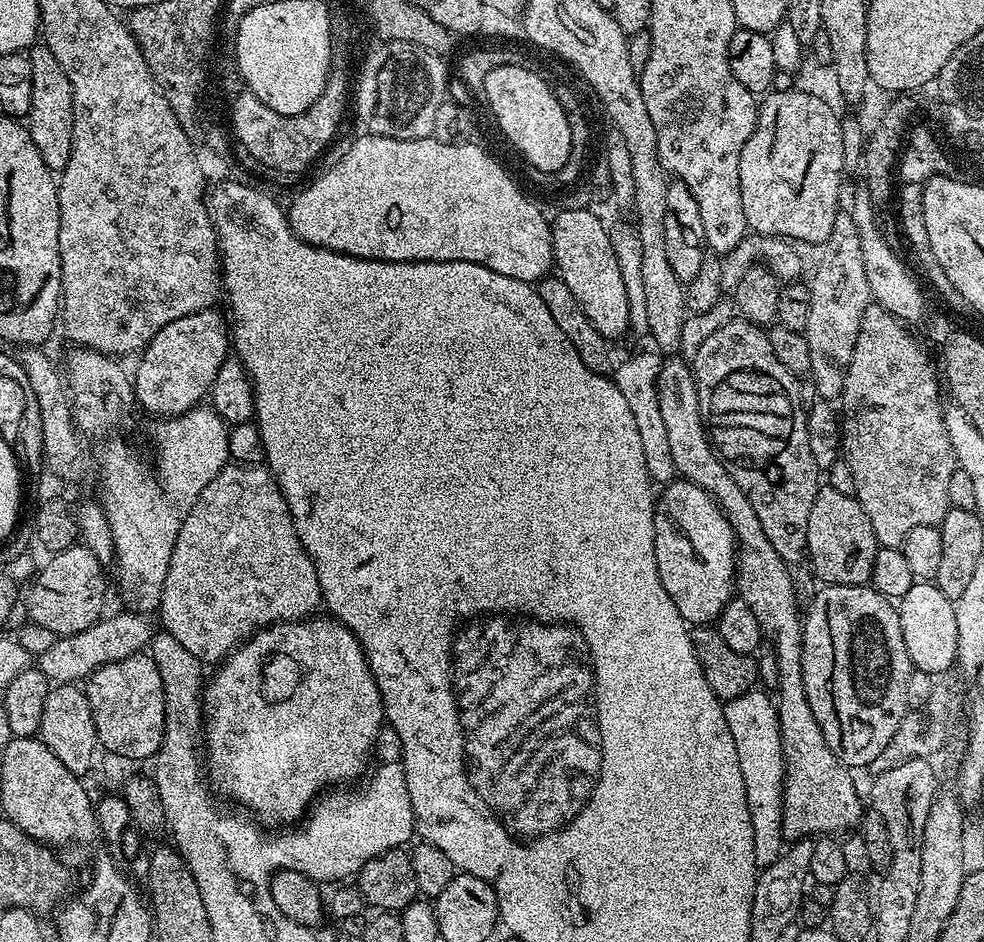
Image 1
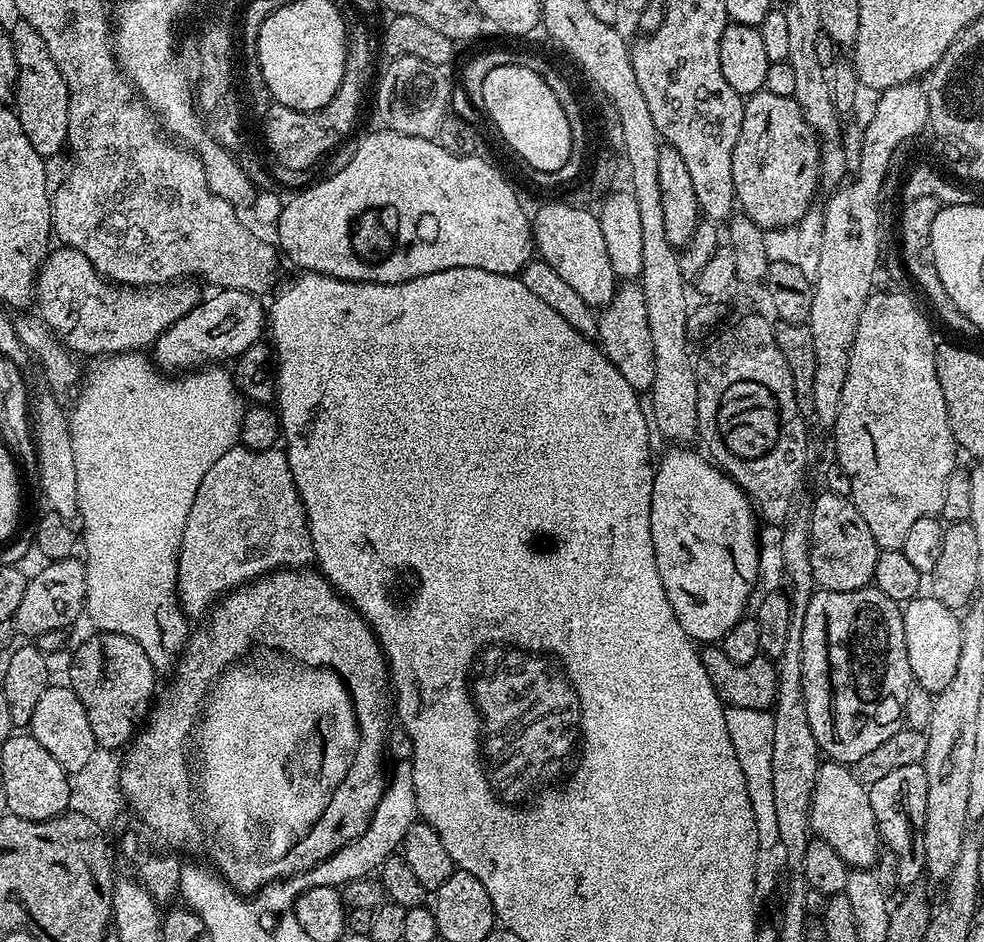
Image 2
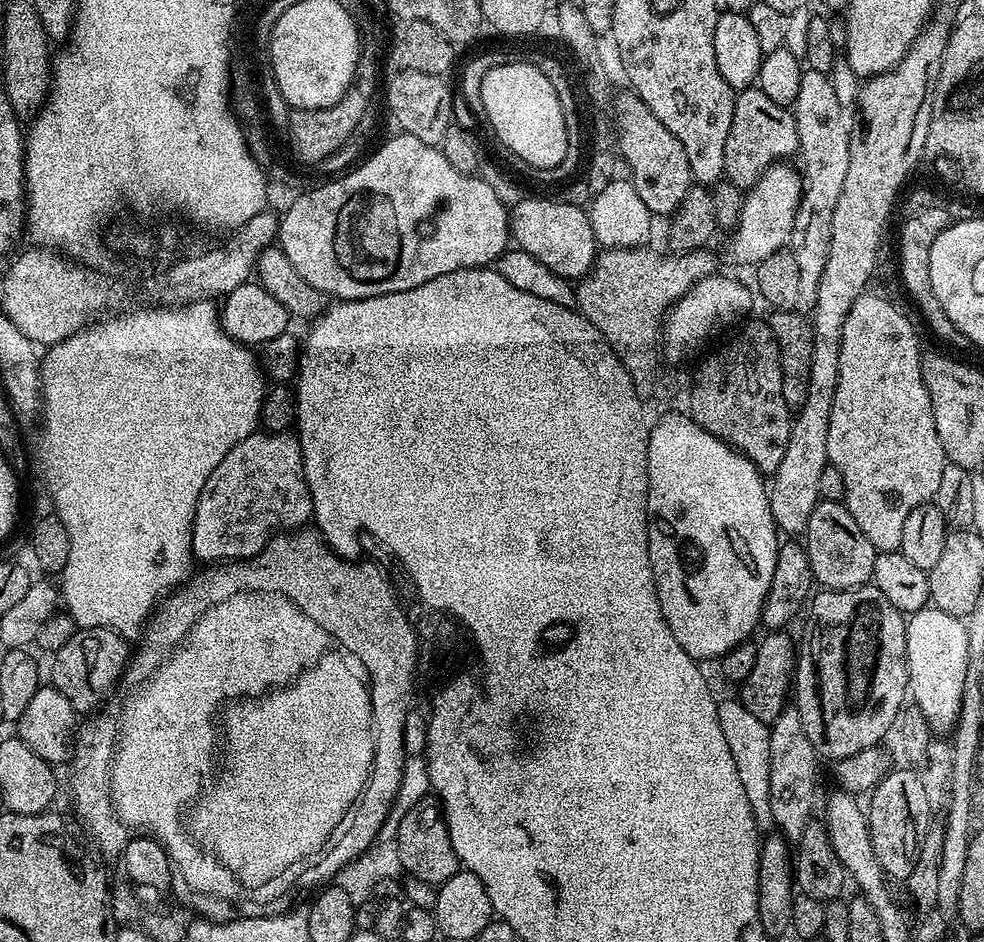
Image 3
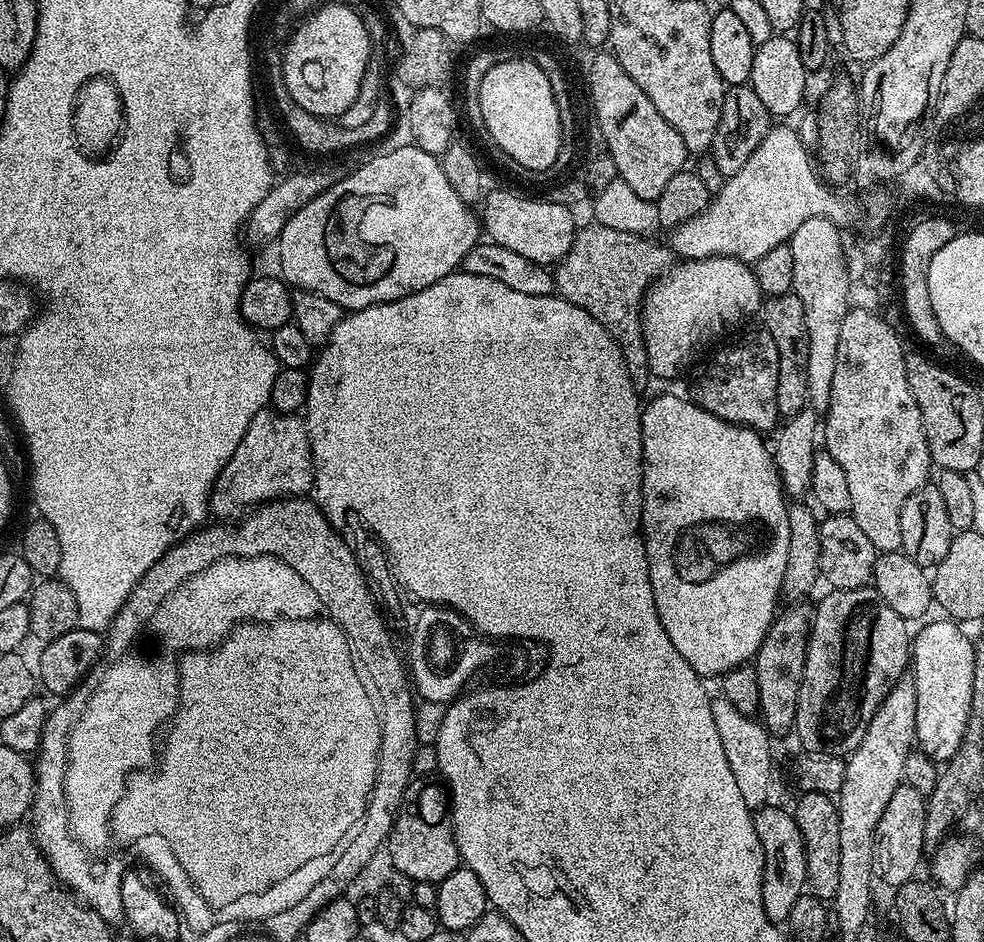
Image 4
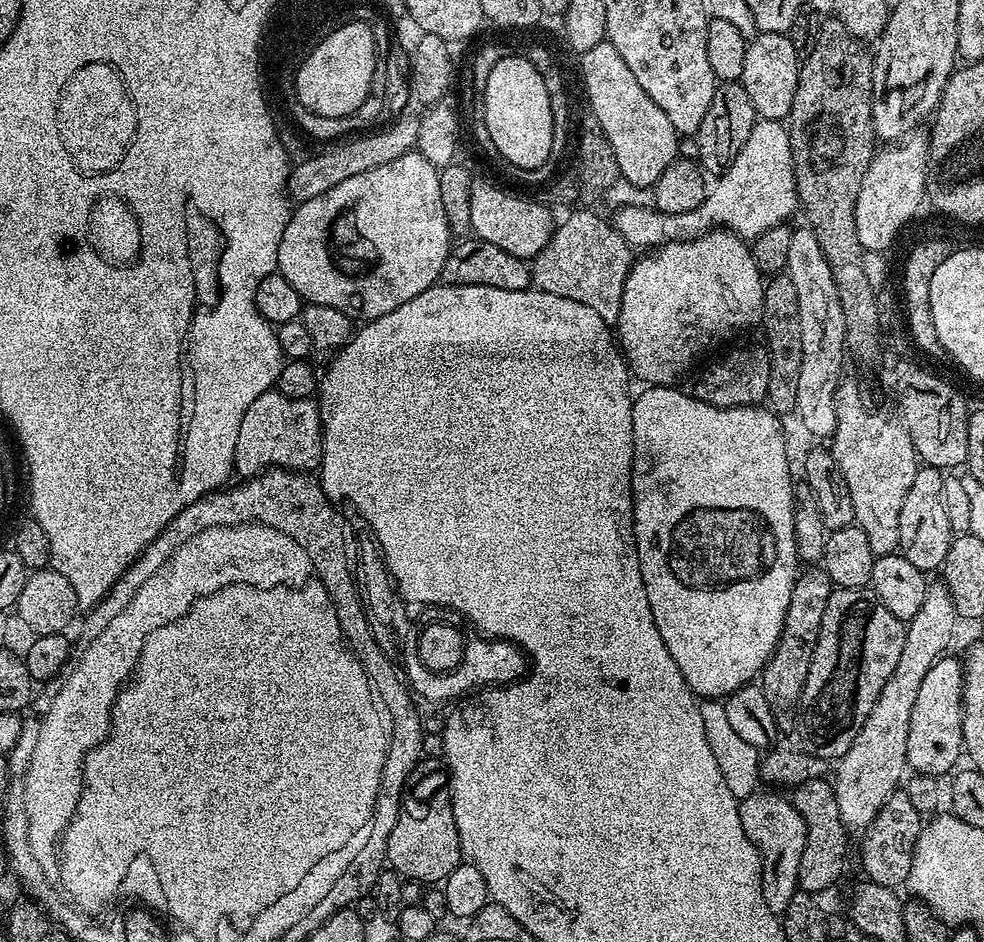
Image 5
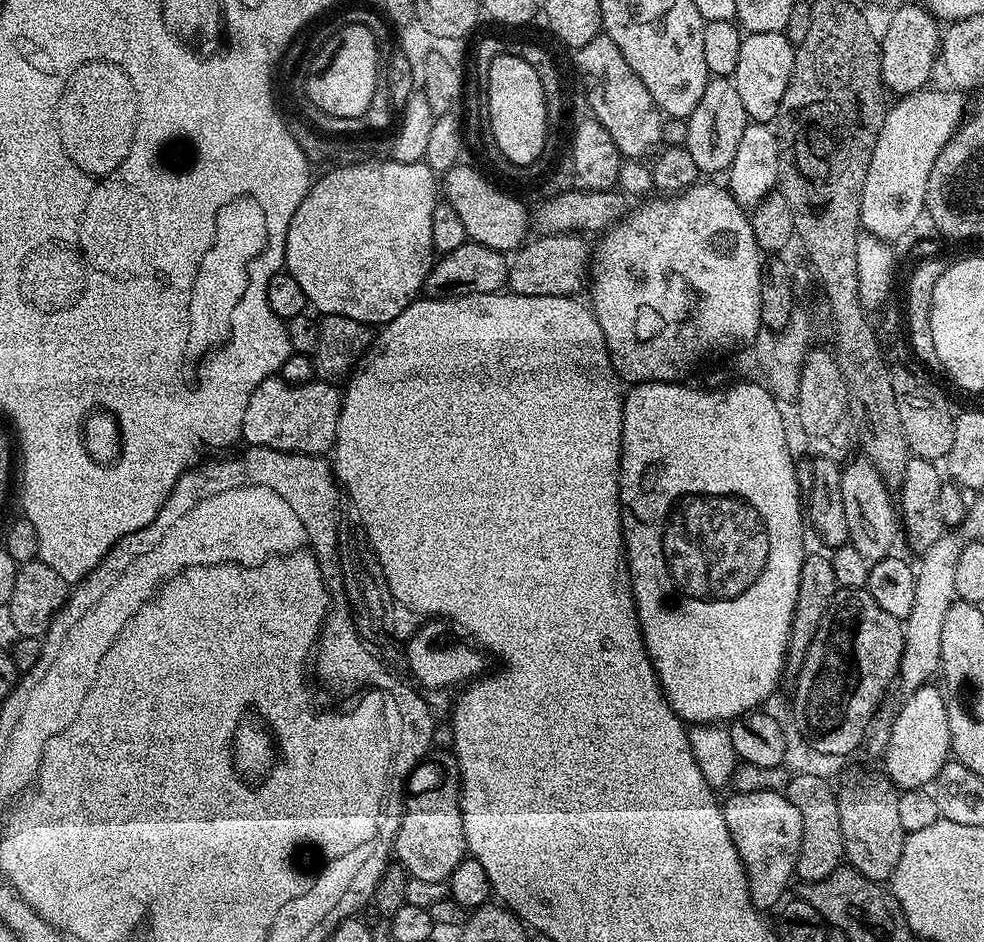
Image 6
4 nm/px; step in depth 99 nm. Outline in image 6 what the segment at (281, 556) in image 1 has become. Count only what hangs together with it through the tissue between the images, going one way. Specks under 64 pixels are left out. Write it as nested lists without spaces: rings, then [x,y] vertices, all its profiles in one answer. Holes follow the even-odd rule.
[[[281,378],[263,380],[250,394],[250,402],[246,402],[246,414],[242,414],[242,430],[240,435],[243,443],[257,448],[277,448],[283,452],[305,452],[311,456],[331,453],[336,443],[338,418],[342,392],[335,383],[312,378],[309,384],[287,384]]]

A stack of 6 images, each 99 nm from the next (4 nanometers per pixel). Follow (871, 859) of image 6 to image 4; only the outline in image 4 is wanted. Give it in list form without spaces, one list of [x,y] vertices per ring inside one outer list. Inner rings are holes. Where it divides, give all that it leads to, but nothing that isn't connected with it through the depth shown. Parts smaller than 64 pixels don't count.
[[[901,783],[894,796],[886,805],[878,822],[873,842],[873,870],[875,879],[881,884],[897,886],[913,879],[920,868],[920,859],[925,859],[926,849],[923,842],[923,830],[926,827],[926,798],[909,784]]]

